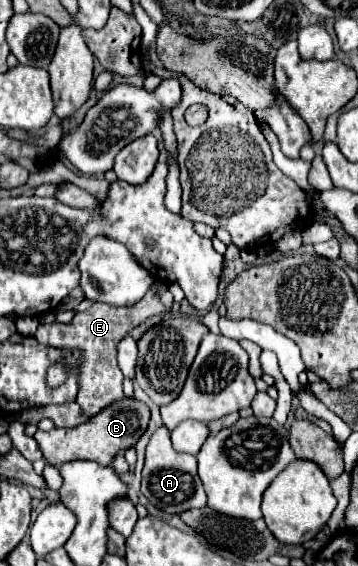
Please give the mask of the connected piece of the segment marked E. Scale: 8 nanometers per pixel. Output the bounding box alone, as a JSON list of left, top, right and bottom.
[34,291,170,417]

